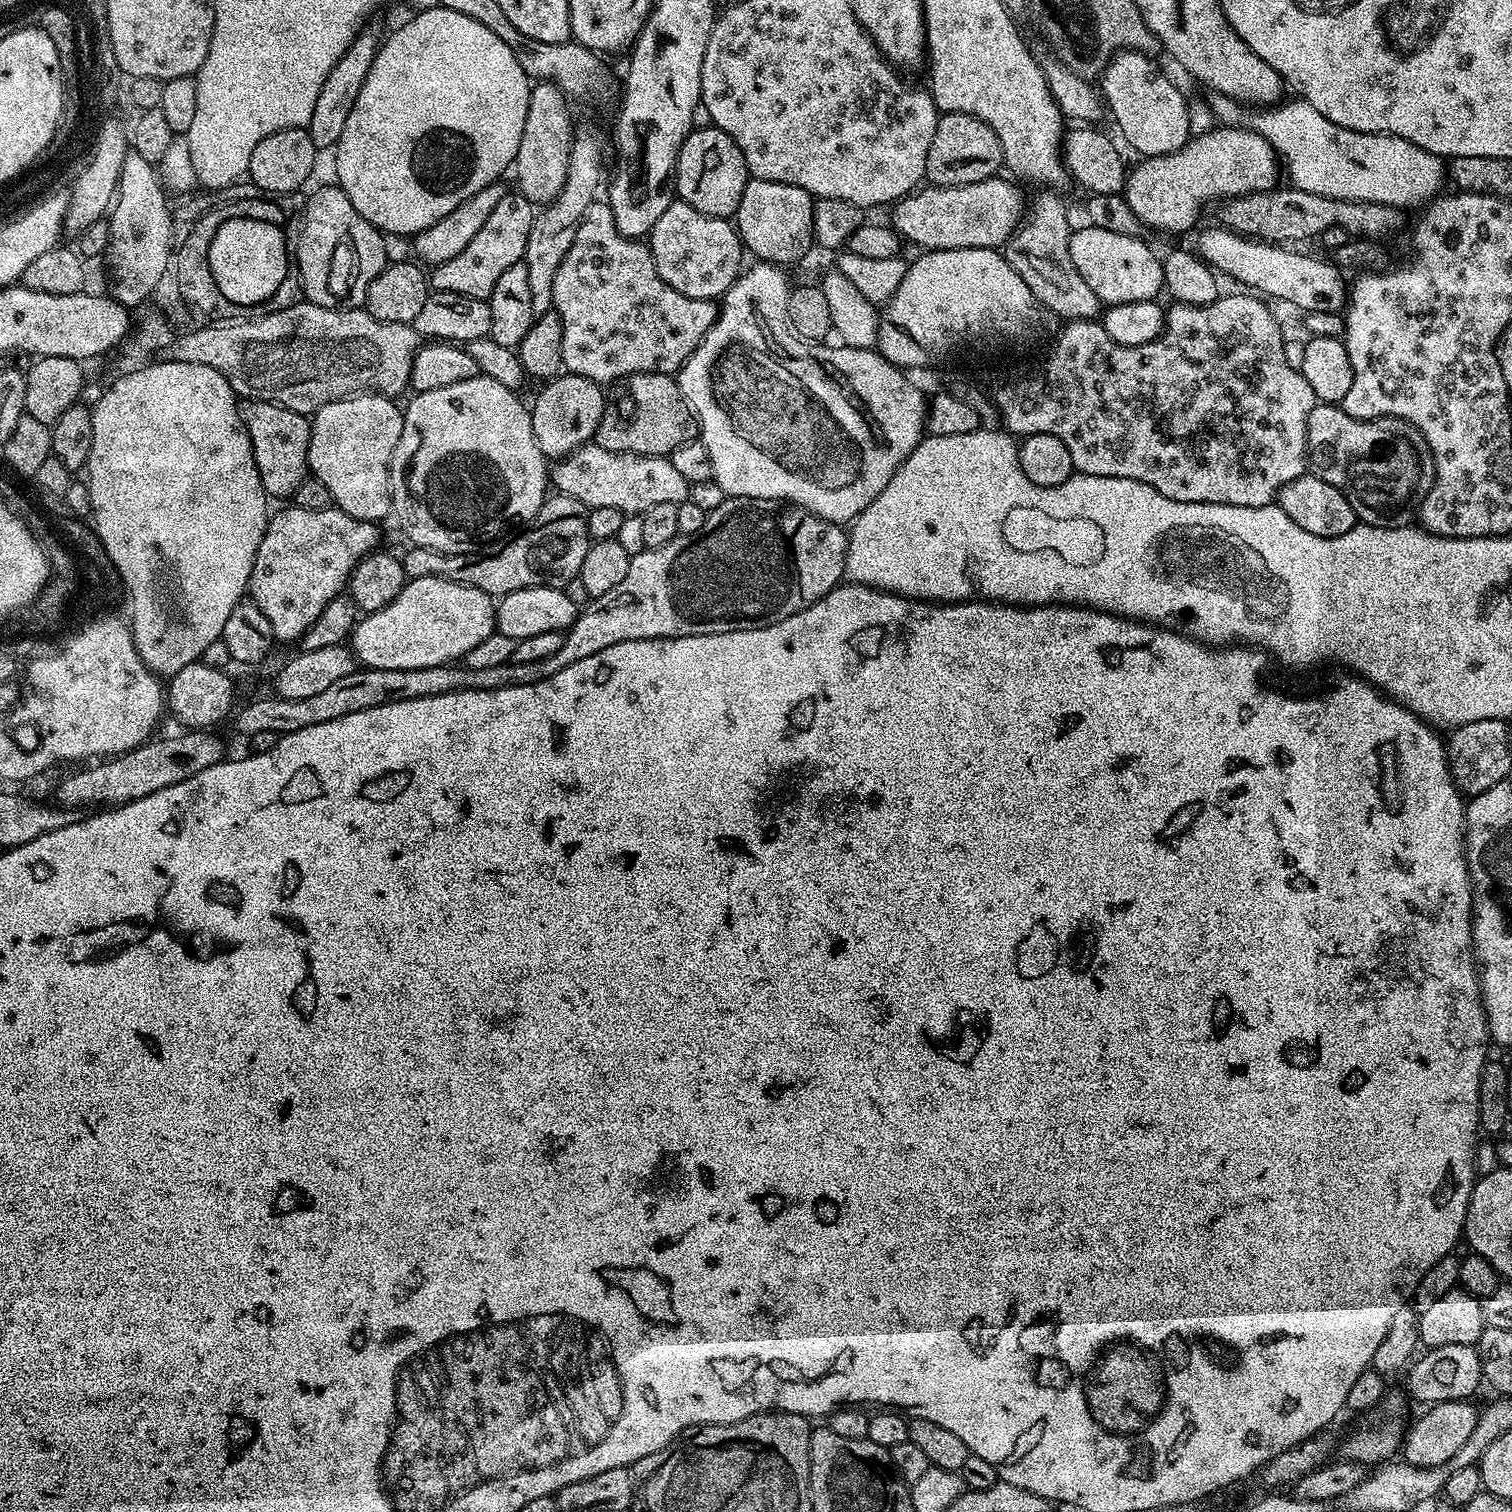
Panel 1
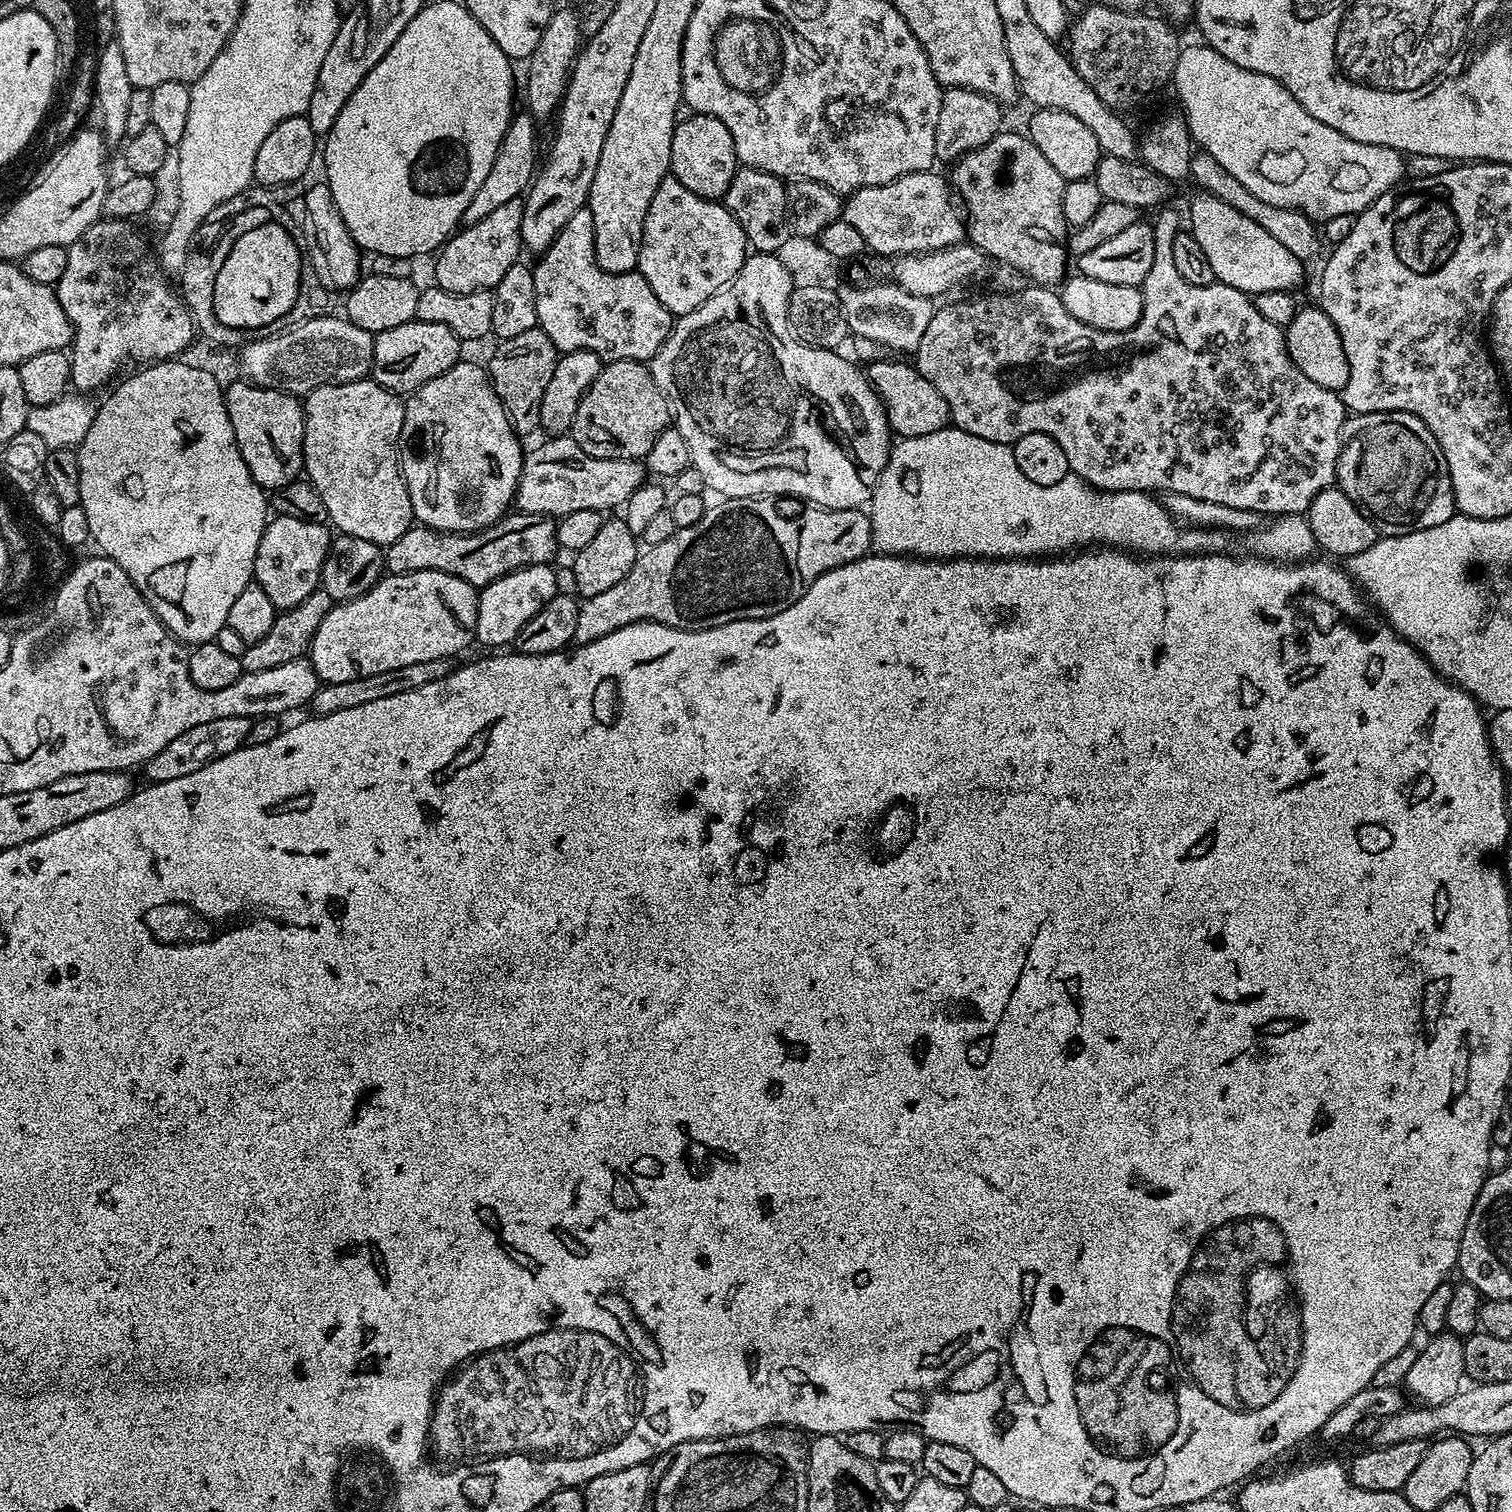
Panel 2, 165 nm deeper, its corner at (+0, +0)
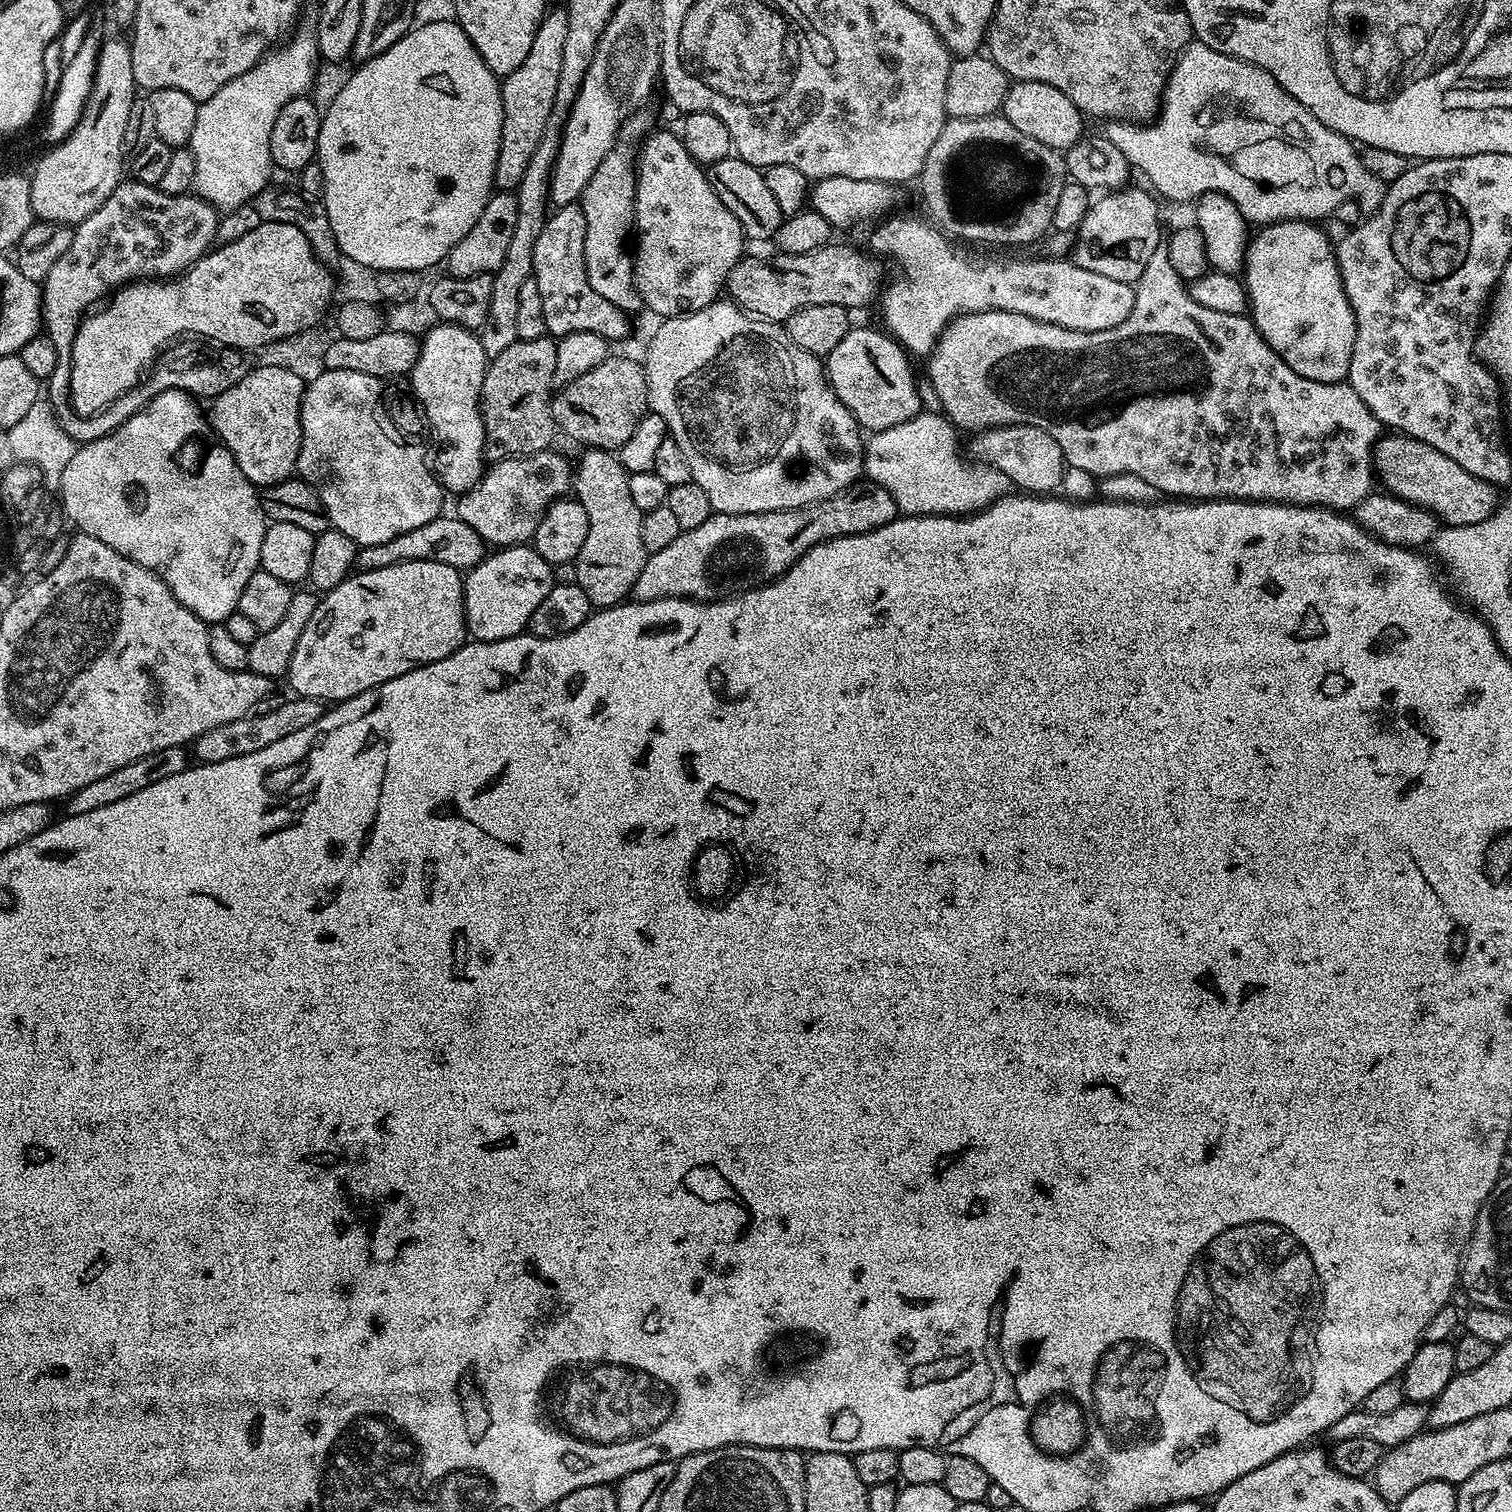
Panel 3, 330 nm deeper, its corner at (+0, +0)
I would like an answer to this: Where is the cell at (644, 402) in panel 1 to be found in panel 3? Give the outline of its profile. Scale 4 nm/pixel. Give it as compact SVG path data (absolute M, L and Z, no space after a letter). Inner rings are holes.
M609 355L608 359L594 366L582 378L563 385L553 395L552 416L556 427L572 440L588 448L601 448L603 452L615 453L634 434L634 426L649 411L648 383L643 363L628 356Z

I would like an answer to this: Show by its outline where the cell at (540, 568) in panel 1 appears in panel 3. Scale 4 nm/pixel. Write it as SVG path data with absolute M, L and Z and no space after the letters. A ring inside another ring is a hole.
M441 514L426 522L426 526L414 526L414 530L406 530L406 534L390 538L390 542L363 545L356 554L356 568L361 572L369 572L402 562L442 562L442 566L467 570L480 563L485 555L483 538L474 534L466 522L456 519L452 514Z

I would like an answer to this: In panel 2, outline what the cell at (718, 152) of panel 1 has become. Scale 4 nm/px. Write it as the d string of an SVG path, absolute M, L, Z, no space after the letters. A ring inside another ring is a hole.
M697 114L683 124L677 124L672 132L672 145L670 146L670 172L682 186L694 190L707 200L719 201L730 190L730 182L734 178L738 167L734 138L722 122L713 116Z

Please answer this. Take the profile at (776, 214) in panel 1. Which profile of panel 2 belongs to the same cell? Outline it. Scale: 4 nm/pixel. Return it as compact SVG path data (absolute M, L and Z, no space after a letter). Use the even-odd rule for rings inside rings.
M737 167L734 178L730 182L730 190L726 190L726 194L722 197L722 203L725 208L732 211L732 216L742 226L749 245L757 253L776 254L788 236L793 233L788 211L788 190L785 181L774 174L763 172L757 168Z

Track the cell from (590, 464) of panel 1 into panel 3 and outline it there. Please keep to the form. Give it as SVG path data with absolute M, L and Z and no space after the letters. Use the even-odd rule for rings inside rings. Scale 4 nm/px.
M556 450L535 452L529 456L511 456L495 461L481 476L470 492L463 493L454 509L456 519L466 522L474 534L483 538L485 545L497 549L513 544L528 544L538 530L544 511L555 500L563 500L573 491L574 468Z

